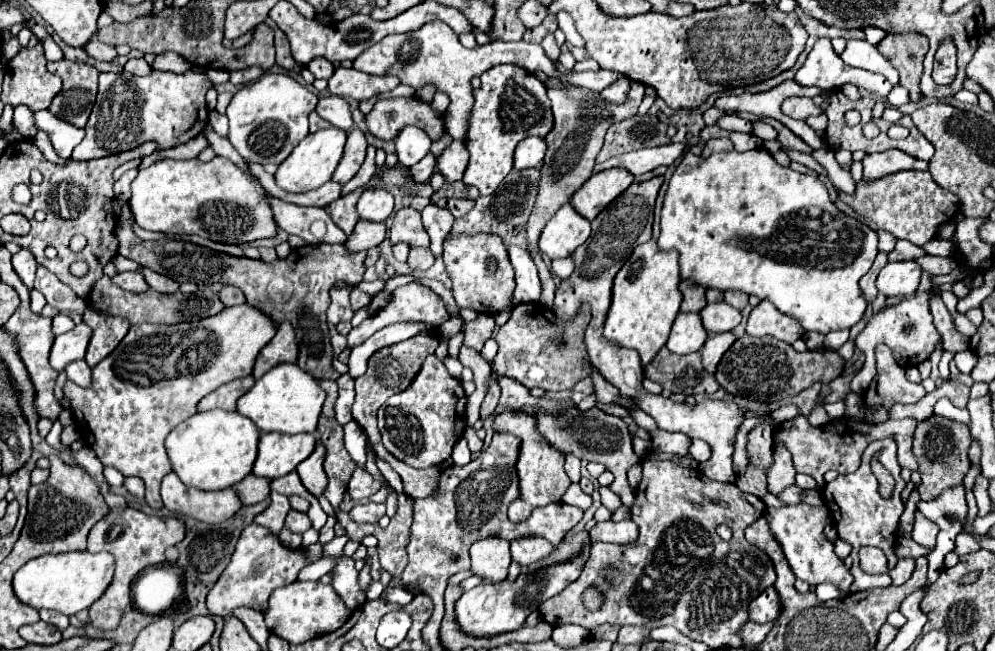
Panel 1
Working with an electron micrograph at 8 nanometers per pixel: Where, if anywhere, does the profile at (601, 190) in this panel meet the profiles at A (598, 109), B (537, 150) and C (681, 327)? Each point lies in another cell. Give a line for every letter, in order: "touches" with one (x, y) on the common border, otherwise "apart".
A: touches (580, 186)
B: apart
C: apart

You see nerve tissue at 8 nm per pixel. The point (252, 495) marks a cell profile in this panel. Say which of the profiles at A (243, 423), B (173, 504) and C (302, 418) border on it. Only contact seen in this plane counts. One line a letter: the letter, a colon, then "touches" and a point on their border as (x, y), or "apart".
A: touches (241, 479)
B: touches (237, 495)
C: apart

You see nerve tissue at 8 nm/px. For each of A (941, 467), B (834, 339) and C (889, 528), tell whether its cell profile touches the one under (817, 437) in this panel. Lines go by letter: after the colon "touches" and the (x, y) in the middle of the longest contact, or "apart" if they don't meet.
A: touches (911, 447)
B: apart
C: touches (895, 444)

